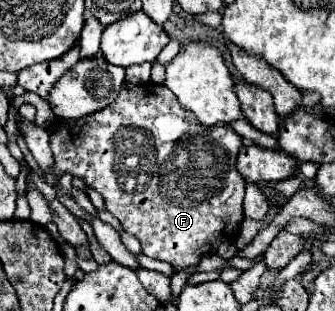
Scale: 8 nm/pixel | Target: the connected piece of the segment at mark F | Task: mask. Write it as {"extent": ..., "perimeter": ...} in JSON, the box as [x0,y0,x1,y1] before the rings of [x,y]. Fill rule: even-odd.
{"extent":[50,82,244,270],"perimeter":[[[124,82],[126,88],[120,90],[108,110],[76,122],[58,122],[58,130],[50,138],[54,172],[58,176],[64,172],[80,176],[86,186],[100,192],[106,208],[120,220],[122,228],[140,240],[142,254],[168,262],[176,270],[194,266],[204,254],[216,252],[224,240],[234,242],[238,236],[236,228],[244,218],[244,178],[236,170],[242,138],[230,126],[200,126],[192,112],[182,110],[166,86],[152,82],[128,84]]]}

